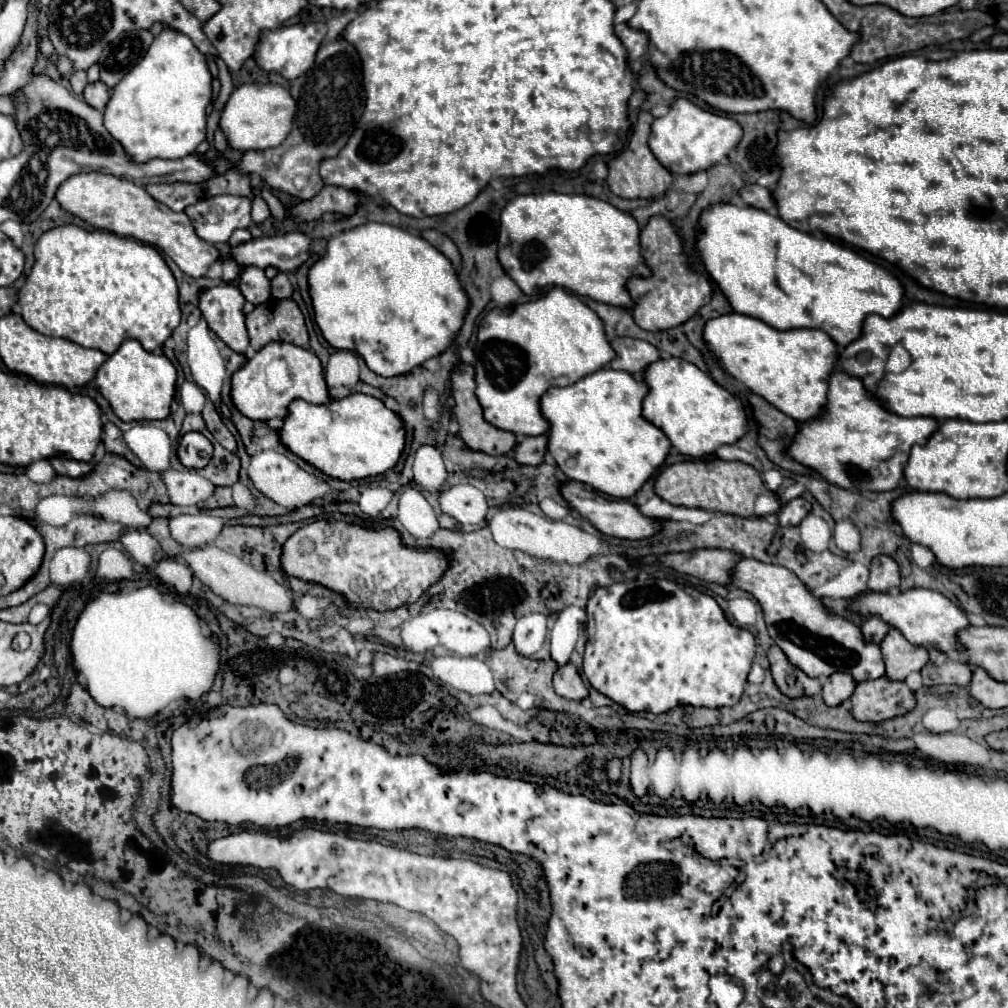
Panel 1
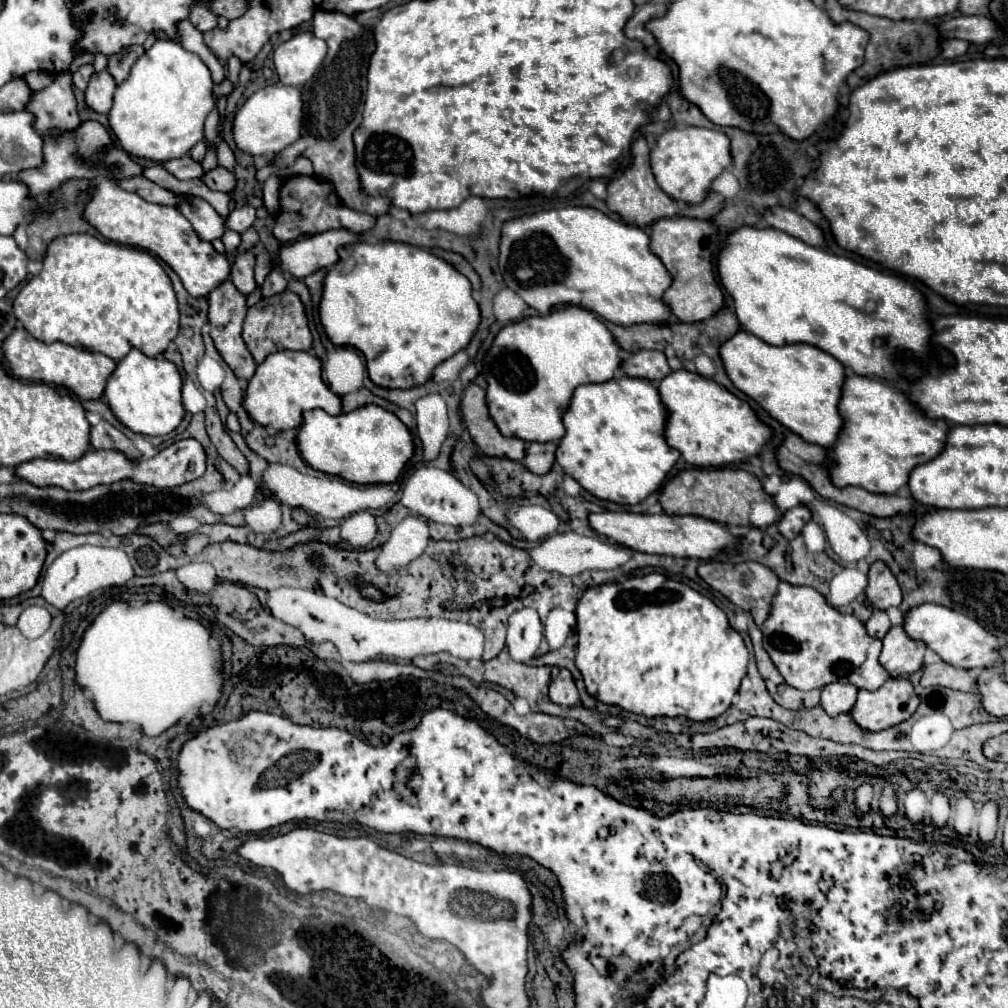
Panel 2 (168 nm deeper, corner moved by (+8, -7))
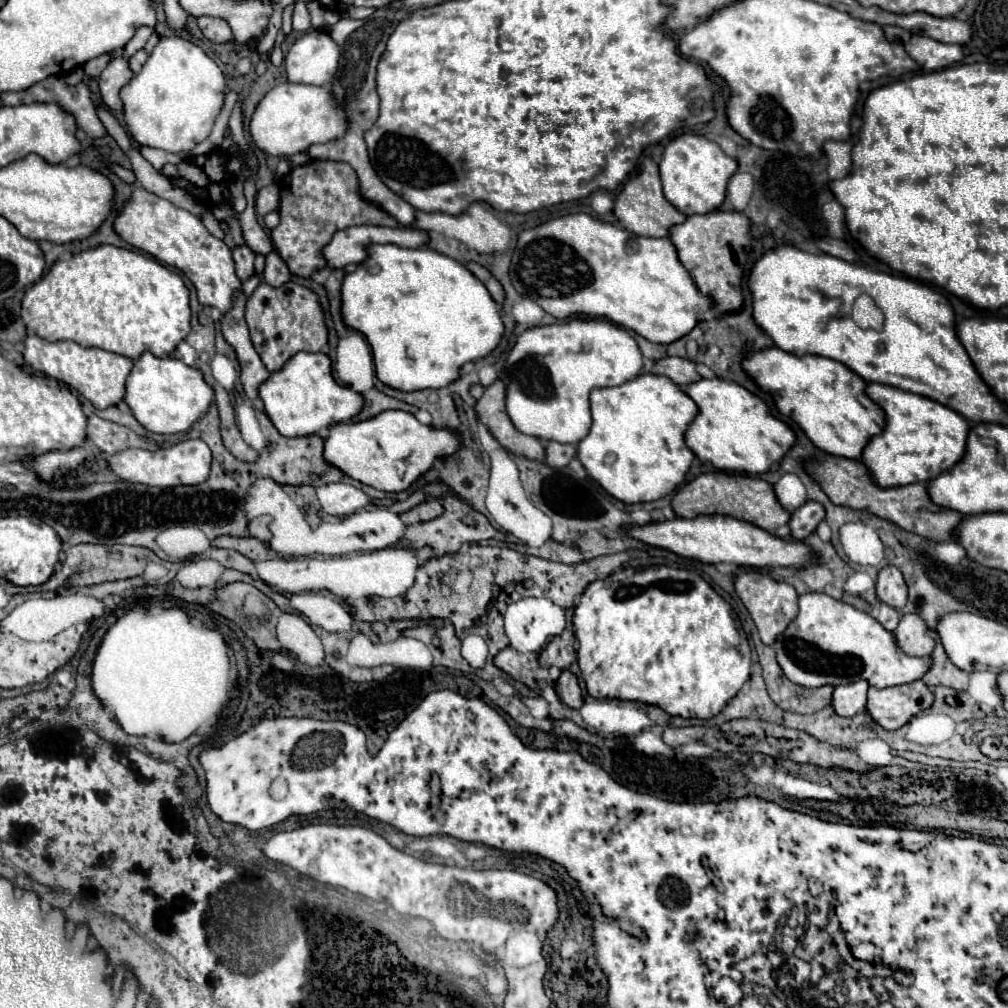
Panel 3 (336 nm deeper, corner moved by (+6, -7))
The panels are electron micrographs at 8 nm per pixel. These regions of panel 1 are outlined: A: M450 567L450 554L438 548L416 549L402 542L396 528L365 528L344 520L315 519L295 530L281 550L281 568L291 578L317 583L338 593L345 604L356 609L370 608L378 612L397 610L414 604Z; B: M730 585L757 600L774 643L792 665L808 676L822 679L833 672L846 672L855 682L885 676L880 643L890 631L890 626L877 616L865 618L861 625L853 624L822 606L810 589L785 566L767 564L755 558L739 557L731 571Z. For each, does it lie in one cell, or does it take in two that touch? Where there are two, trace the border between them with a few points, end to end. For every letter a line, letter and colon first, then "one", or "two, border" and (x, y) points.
A: one
B: two, border (859, 625), (861, 635), (867, 641), (879, 645)

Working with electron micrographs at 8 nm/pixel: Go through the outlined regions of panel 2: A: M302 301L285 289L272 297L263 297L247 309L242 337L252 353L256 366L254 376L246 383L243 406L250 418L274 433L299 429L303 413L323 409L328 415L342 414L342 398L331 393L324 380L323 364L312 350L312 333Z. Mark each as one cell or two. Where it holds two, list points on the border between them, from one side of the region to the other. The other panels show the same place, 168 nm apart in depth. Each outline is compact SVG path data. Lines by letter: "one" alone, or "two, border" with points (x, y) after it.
A: two, border (310, 352), (291, 349), (277, 350), (257, 364)

